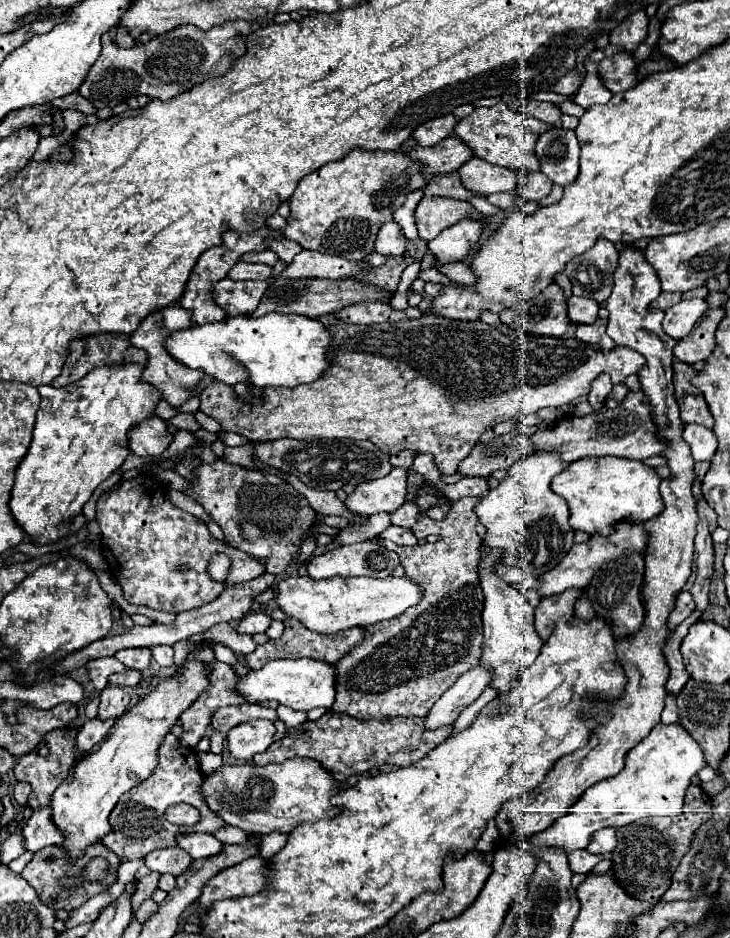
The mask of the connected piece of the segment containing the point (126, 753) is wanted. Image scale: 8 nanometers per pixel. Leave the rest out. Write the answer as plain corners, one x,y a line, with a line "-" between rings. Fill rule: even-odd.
206,643
202,649
188,655
184,663
184,673
162,681
154,693
136,703
126,715
118,717
114,727
108,731
104,741
88,751
72,769
70,783
62,785
52,795
52,823
62,831
62,849
70,861
76,861
94,843
100,843
104,835
112,831
108,823
110,811
116,807
120,795
130,791
134,785
142,783
158,765
158,747
178,715
196,699
198,693
206,689
206,665
214,661
214,653

